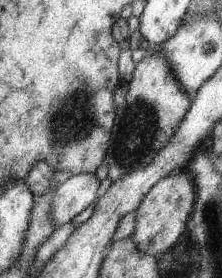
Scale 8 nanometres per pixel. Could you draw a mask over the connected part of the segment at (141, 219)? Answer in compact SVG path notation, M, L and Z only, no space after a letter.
M189 173L166 175L149 190L147 197L143 198L139 207L134 211L136 229L131 239L136 240L141 253L160 257L169 252L169 249L177 243L177 239L185 233L185 227L188 227L187 219L192 215L191 209L195 209L196 197L195 185Z

